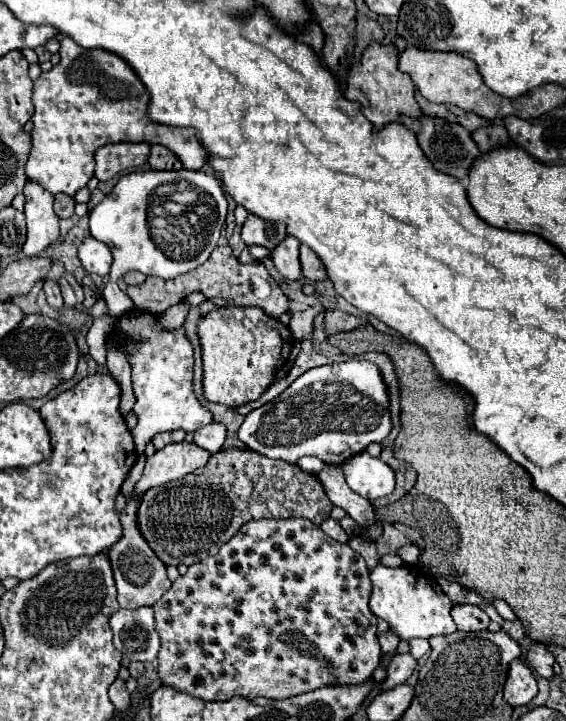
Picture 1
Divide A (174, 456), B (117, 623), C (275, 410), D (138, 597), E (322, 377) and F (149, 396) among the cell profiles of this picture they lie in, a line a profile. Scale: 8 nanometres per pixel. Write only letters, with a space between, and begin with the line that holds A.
A
B
C E
D
F

